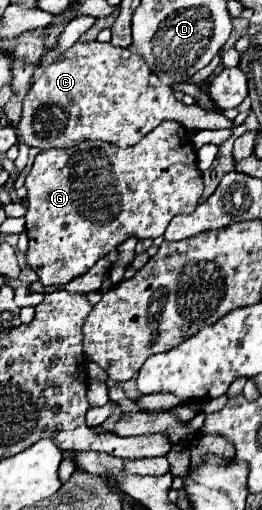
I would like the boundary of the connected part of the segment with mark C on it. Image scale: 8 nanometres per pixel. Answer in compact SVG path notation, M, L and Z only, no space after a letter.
M75 43L69 47L51 67L47 67L45 75L41 75L23 105L23 117L19 121L17 137L25 141L31 147L37 149L51 149L51 147L61 147L69 149L81 141L87 139L99 139L107 141L119 147L131 147L139 143L149 131L153 131L161 121L173 119L181 123L187 129L231 129L233 121L229 121L223 113L217 111L205 111L199 105L185 107L181 101L175 99L173 89L163 85L159 77L153 73L151 65L145 63L139 55L131 53L129 49L115 47L111 43Z

